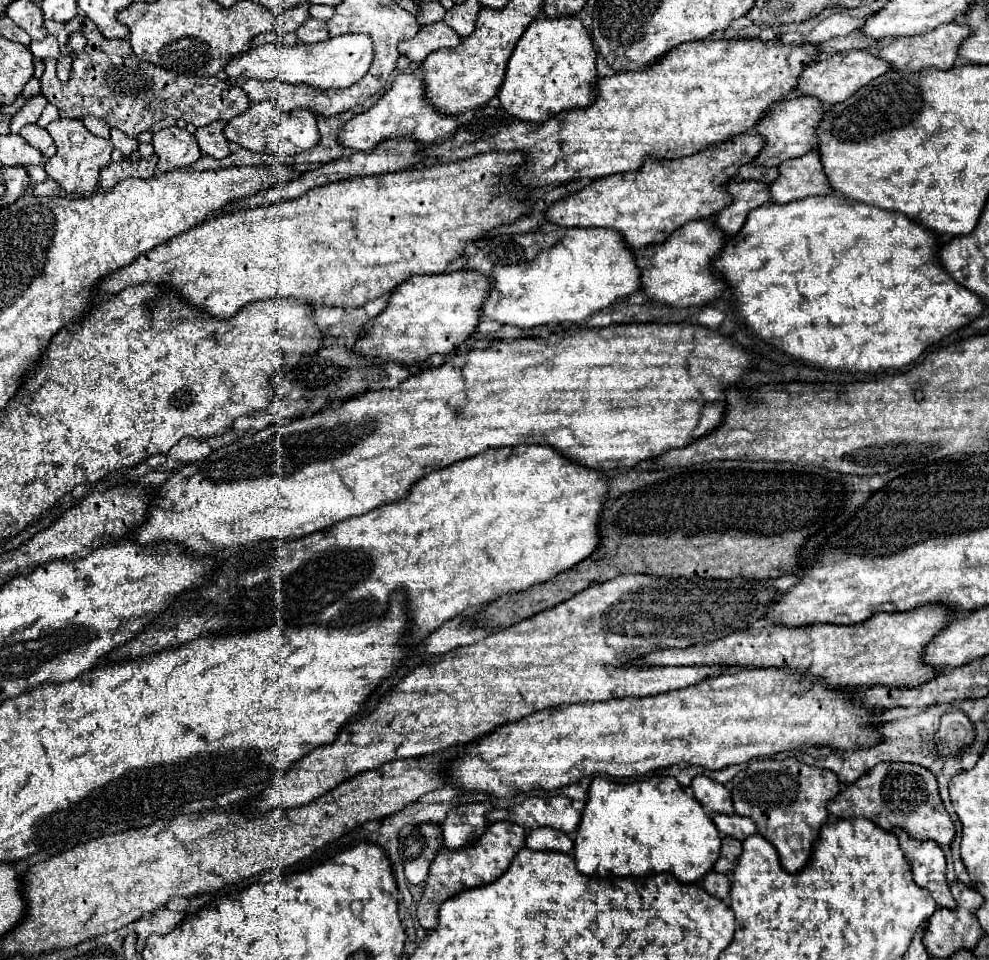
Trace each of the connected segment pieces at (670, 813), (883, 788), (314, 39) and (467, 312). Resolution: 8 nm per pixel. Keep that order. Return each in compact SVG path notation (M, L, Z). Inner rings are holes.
M596 777L590 783L586 807L582 811L582 819L576 831L574 859L578 871L590 877L604 879L608 877L608 873L616 877L644 877L670 871L682 883L696 883L718 861L720 845L722 839L712 819L694 797L686 795L686 791L674 777L650 777L644 781L632 781L622 785Z
M880 763L874 771L866 773L862 779L848 785L836 799L828 803L828 811L838 819L858 819L864 817L882 829L900 827L912 839L918 841L936 841L938 845L950 845L956 829L950 815L944 809L944 803L938 795L936 777L920 767L906 763Z
M308 17L304 21L302 27L298 27L296 31L298 39L302 43L318 43L318 41L326 41L328 39L328 31L326 31L326 23L314 17Z
M472 271L410 277L396 287L388 307L354 343L354 353L396 363L424 361L434 353L450 353L474 333L480 321L482 299L486 299L486 277Z

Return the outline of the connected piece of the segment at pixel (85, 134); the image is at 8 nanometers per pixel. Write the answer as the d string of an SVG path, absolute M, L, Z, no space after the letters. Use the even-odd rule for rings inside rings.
M58 119L58 121L50 123L46 129L56 143L56 155L50 157L44 165L48 177L54 179L58 185L62 185L66 193L78 193L78 195L92 193L96 189L100 169L110 161L110 153L114 149L110 139L92 135L82 125L80 119Z

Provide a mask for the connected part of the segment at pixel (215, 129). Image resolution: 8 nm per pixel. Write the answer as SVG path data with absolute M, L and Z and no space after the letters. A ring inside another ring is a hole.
M214 121L206 127L196 129L194 135L196 135L198 145L200 145L204 155L210 155L210 157L216 157L216 159L224 159L224 157L230 155L230 141L222 133L224 125L226 123L222 123L222 121Z

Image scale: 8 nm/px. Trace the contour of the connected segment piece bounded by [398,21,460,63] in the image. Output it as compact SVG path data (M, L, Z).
M436 21L432 25L424 25L416 37L402 41L398 45L400 55L406 55L410 61L424 61L428 53L442 47L456 47L460 43L460 35L448 27L444 21Z

